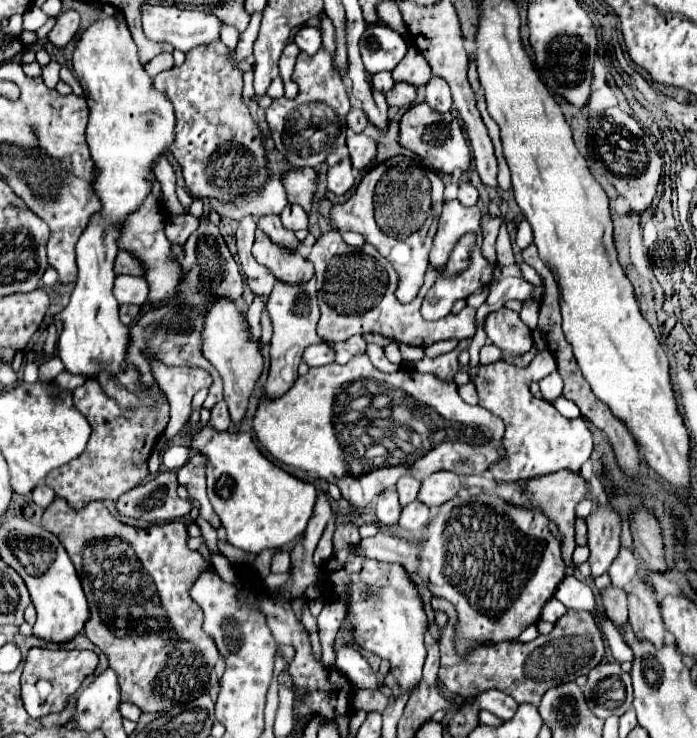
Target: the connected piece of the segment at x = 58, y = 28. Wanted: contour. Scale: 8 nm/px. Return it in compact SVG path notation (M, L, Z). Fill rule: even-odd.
M64 11L58 17L58 23L54 25L54 29L48 33L48 39L56 47L64 47L76 37L78 31L80 31L80 15L76 11Z

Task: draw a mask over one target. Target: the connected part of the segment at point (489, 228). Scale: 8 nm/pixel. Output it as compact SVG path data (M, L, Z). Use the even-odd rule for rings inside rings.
M484 215L482 217L482 233L484 233L484 255L486 259L492 259L492 263L496 263L496 237L498 237L498 229L502 225L500 217L492 217L492 215Z

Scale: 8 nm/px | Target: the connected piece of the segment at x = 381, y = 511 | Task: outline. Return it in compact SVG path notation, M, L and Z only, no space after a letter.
M390 487L390 489L382 491L380 497L378 497L378 501L376 501L376 517L378 517L378 523L380 525L386 525L386 527L396 525L398 519L400 519L400 511L402 511L402 505L398 501L396 487Z

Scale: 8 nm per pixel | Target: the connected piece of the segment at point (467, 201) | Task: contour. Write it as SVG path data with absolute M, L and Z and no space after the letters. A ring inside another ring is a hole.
M460 183L458 201L460 201L462 205L476 205L476 201L478 201L478 191L476 191L476 187L470 185L470 183Z

